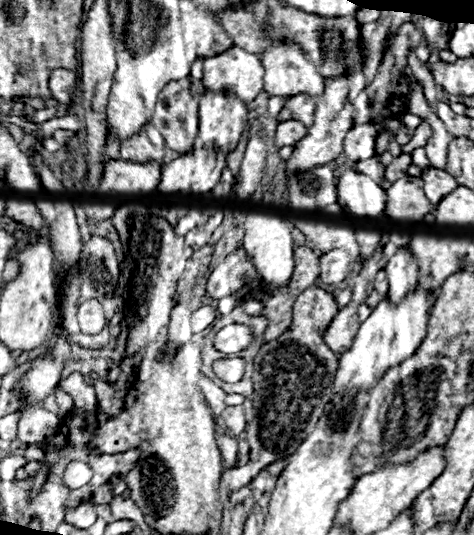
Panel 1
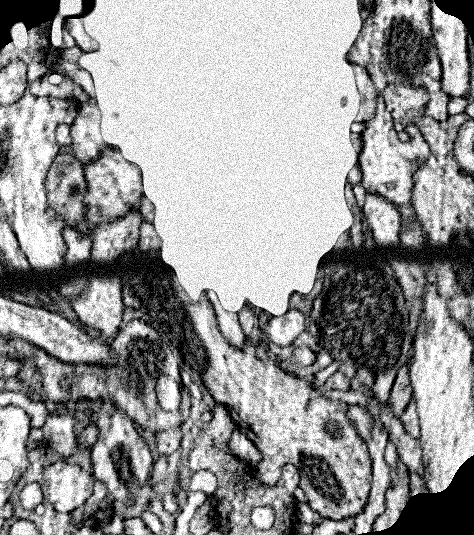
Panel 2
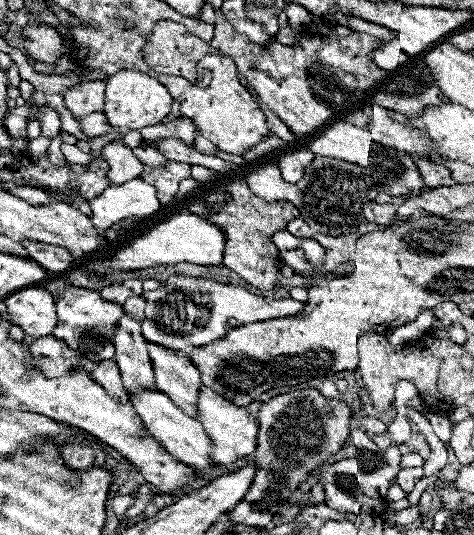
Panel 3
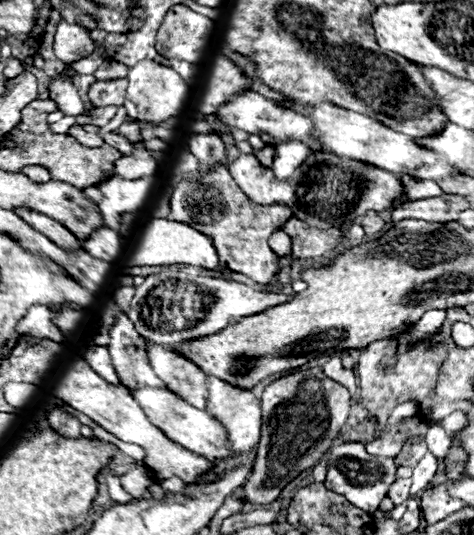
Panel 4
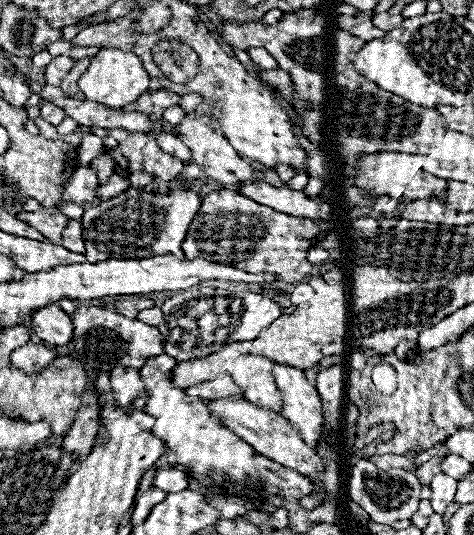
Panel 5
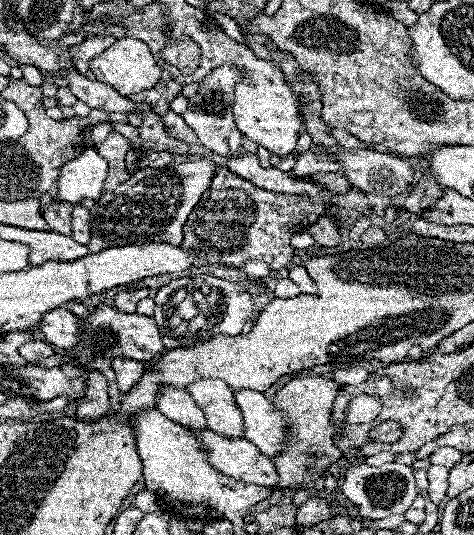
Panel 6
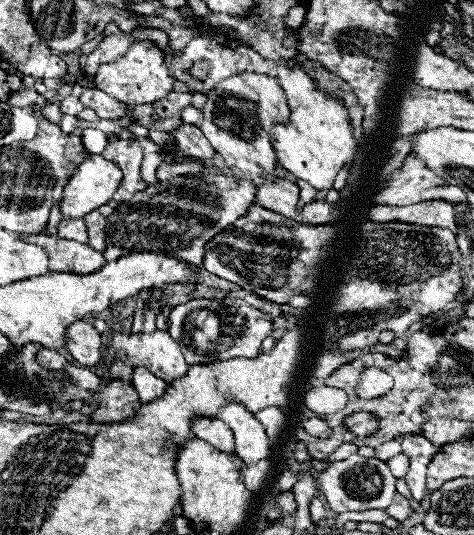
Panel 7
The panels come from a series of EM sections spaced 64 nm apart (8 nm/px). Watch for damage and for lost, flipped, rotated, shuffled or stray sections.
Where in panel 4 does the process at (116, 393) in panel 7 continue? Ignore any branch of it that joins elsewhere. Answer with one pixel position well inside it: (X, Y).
(66, 424)

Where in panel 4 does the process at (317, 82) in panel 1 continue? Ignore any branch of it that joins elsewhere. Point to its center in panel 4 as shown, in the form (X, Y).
(22, 275)

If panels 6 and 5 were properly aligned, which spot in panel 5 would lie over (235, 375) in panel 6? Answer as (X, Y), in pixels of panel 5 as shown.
(279, 351)

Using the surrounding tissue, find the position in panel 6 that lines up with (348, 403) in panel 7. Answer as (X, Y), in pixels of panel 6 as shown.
(381, 411)

